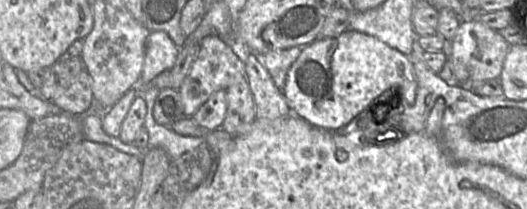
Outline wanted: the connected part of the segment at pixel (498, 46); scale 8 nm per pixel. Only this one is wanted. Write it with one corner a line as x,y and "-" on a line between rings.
478,20
462,21
455,37
451,42
446,42
442,50
450,60
451,69
458,86
472,91
475,83
490,79
499,79
505,57
511,45
500,35

